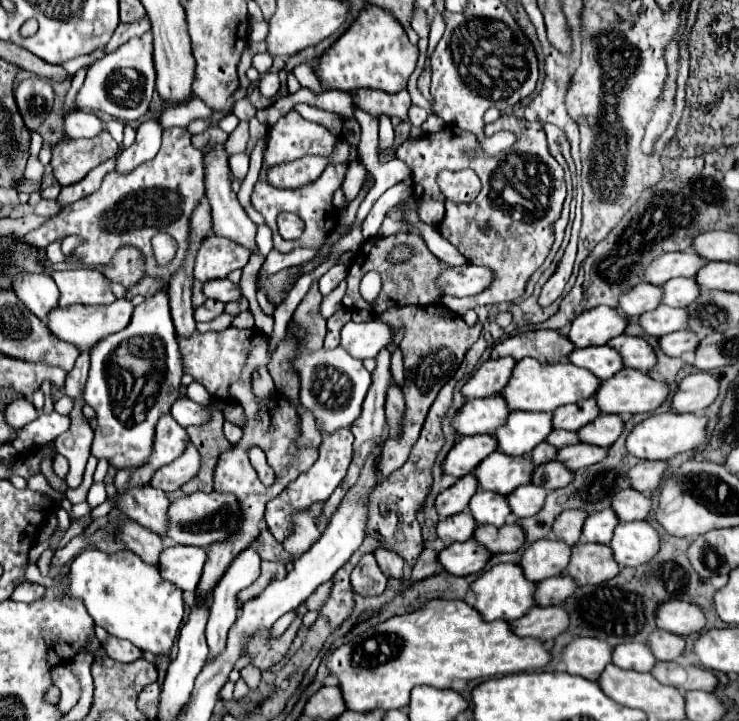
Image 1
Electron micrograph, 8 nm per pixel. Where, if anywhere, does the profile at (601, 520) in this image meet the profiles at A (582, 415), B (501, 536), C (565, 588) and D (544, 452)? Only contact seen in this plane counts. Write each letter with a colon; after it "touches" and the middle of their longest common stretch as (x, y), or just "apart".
A: apart
B: apart
C: apart
D: apart

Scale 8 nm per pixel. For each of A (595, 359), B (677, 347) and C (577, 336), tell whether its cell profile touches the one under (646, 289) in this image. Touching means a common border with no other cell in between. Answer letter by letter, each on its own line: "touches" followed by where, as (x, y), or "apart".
A: apart
B: apart
C: touches (623, 313)

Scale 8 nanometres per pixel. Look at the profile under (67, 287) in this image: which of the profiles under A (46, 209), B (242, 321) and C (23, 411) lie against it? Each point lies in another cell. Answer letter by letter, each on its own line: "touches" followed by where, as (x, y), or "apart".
A: apart
B: apart
C: apart

